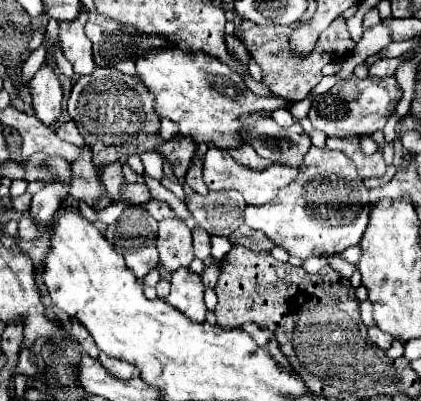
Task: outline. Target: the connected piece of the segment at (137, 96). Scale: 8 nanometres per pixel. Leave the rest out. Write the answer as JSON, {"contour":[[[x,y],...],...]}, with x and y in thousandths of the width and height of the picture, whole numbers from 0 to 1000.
{"contour":[[[230,167],[216,187],[192,187],[159,252],[159,277],[221,372],[230,436],[240,436],[249,411],[311,382],[392,382],[392,352],[378,342],[378,297],[363,287],[363,237],[335,217],[330,197],[292,187],[268,167]]]}

